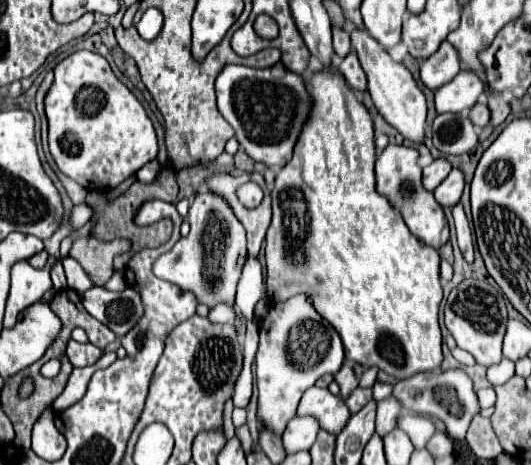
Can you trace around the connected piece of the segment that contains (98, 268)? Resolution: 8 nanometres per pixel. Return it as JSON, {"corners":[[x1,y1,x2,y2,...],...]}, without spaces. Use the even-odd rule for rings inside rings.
{"corners":[[87,235,79,241,73,243,71,257,81,261,83,269,91,273,91,279,97,287,105,287,105,283,113,275,113,259,115,255,127,253,131,249,131,243,125,239,115,239,115,241,97,241,93,235]]}

